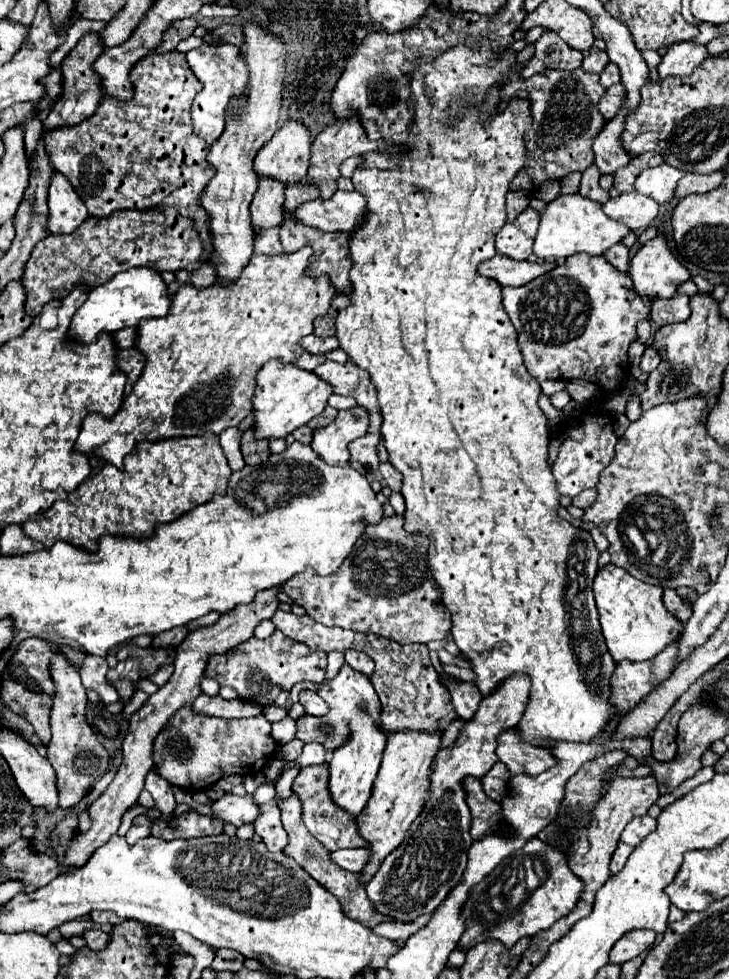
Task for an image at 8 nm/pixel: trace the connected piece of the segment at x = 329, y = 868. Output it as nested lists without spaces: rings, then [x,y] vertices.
[[[292,792],[288,798],[276,798],[280,810],[282,810],[282,822],[284,822],[284,828],[290,836],[290,842],[286,846],[284,852],[288,852],[288,856],[292,856],[316,882],[320,882],[326,890],[330,890],[338,900],[340,904],[344,906],[344,912],[352,918],[352,920],[358,920],[360,924],[364,924],[366,928],[374,928],[382,922],[394,922],[394,918],[390,916],[384,916],[380,914],[374,904],[370,902],[368,894],[366,894],[366,888],[364,888],[364,882],[360,880],[360,874],[358,872],[348,872],[344,868],[340,868],[332,858],[330,858],[330,850],[326,850],[312,834],[310,830],[304,826],[302,822],[302,802],[300,798],[296,796],[296,792]]]

